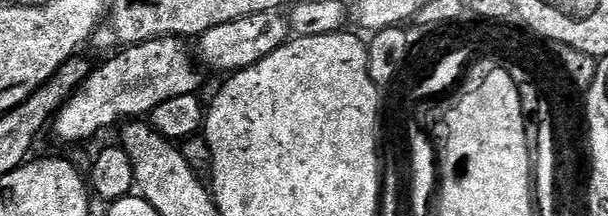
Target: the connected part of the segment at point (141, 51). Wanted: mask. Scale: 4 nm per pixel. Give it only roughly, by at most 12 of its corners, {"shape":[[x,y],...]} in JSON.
{"shape":[[187,42],[129,45],[53,118],[62,141],[197,94]]}

